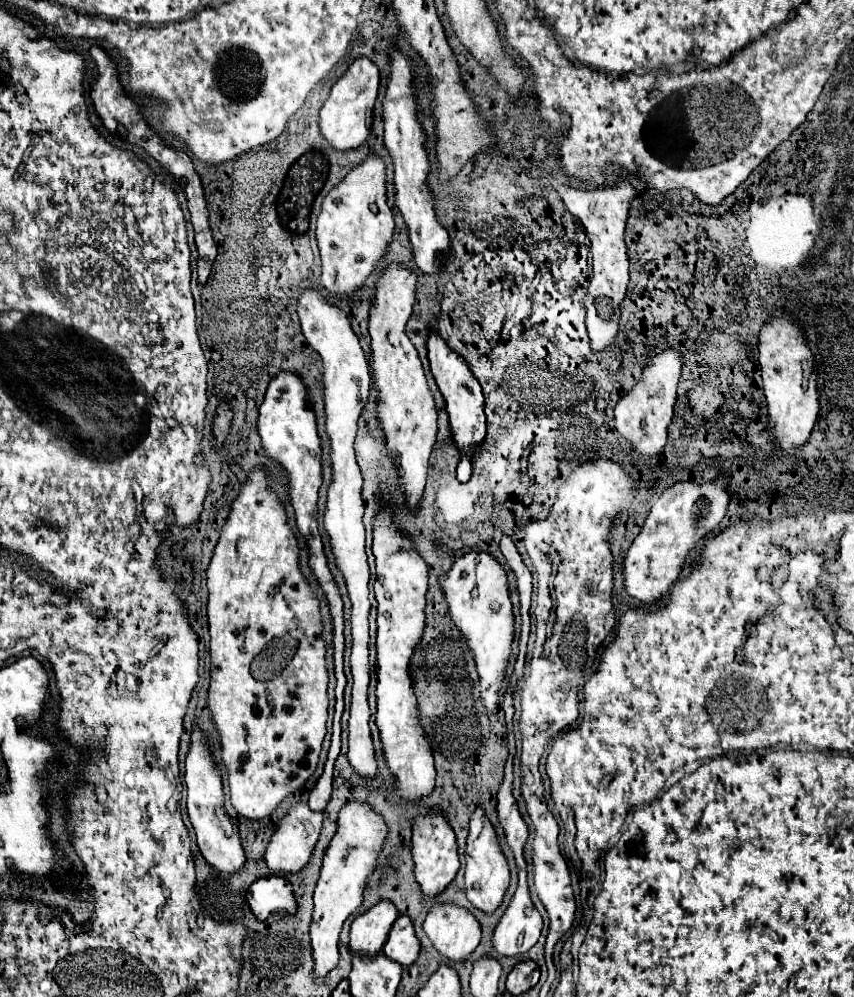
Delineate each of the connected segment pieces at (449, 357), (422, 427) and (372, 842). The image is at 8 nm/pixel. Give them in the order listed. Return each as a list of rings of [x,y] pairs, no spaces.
[[[430,331],[430,335],[428,335],[428,359],[430,359],[434,379],[446,399],[446,409],[450,415],[450,427],[452,427],[454,441],[456,441],[458,449],[462,451],[462,461],[458,465],[458,481],[468,481],[470,473],[472,473],[472,465],[470,465],[472,447],[480,445],[480,441],[484,441],[484,437],[486,437],[486,415],[484,415],[482,387],[480,387],[478,379],[472,375],[464,357],[454,353],[436,331]]]
[[[388,263],[388,267],[374,285],[374,299],[370,305],[370,337],[372,337],[370,369],[374,373],[378,389],[378,417],[386,431],[388,451],[400,465],[404,495],[412,509],[416,509],[422,497],[426,485],[428,457],[432,453],[432,445],[438,433],[436,403],[426,383],[418,351],[404,331],[408,319],[412,317],[414,297],[416,297],[416,273],[406,269],[402,263]]]
[[[348,801],[338,815],[338,829],[324,851],[320,879],[314,891],[314,917],[310,923],[310,939],[314,949],[314,975],[324,977],[338,965],[338,935],[342,923],[362,903],[362,893],[368,877],[378,865],[378,855],[384,847],[388,825],[384,817],[372,809],[368,801]]]

